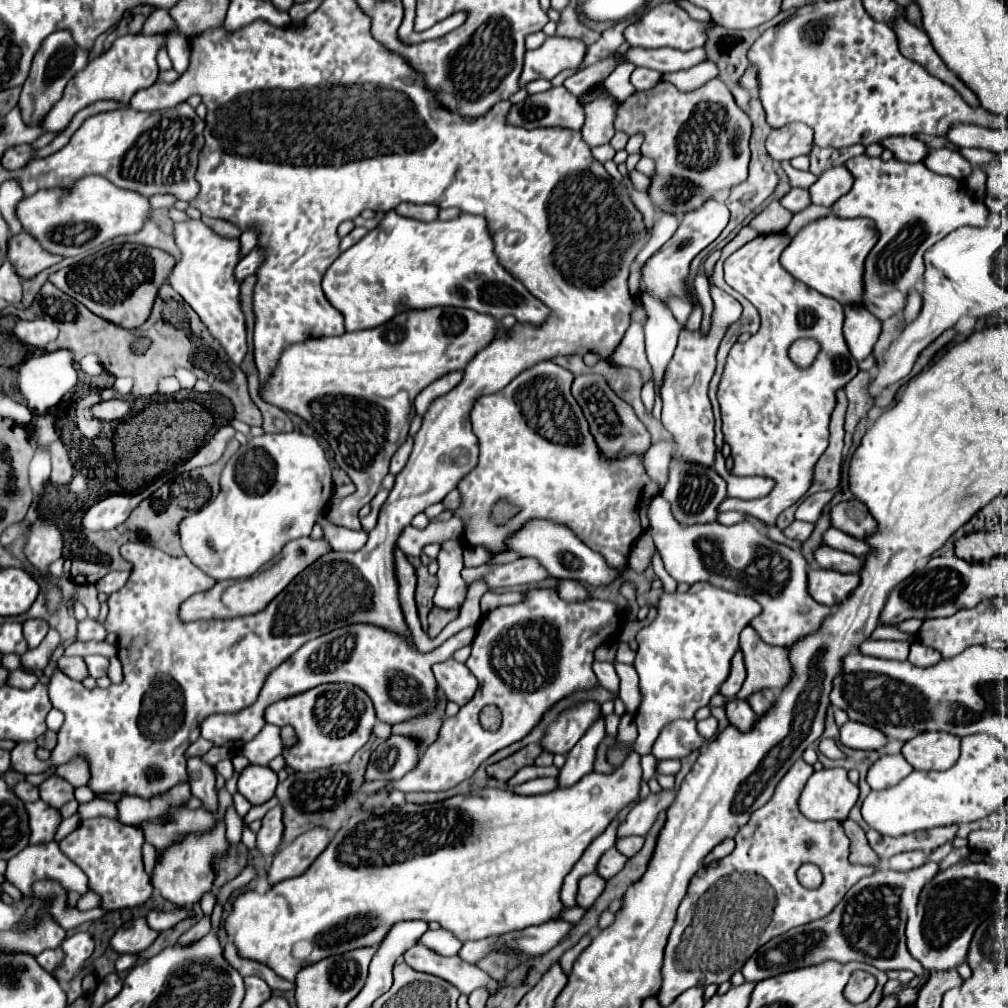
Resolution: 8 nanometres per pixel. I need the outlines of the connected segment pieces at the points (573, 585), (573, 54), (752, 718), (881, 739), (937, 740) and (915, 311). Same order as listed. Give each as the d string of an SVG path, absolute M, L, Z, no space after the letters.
M560 579L556 591L558 591L558 595L560 595L564 601L568 601L568 603L588 599L588 591L586 591L578 581L572 581L572 579Z
M548 37L542 47L526 53L520 87L534 79L552 79L564 69L578 69L584 53L586 45L578 39Z
M730 699L730 701L724 705L724 711L726 711L728 721L730 721L734 727L742 729L742 731L752 729L752 725L756 723L756 713L750 709L748 701Z
M848 721L840 727L840 741L850 749L880 749L886 745L886 735L870 725Z
M926 731L906 741L902 755L914 769L944 771L960 757L960 737L942 731Z
M910 293L906 300L903 310L904 318L907 324L911 323L919 314L922 308L922 297L920 293Z

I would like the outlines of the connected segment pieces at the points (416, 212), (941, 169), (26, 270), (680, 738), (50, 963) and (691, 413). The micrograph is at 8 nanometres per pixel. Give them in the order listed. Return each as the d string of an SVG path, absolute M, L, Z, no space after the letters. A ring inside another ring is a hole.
M402 203L396 207L396 213L408 219L418 219L418 221L434 221L438 215L438 207L434 205L412 205L412 203Z
M948 147L932 149L924 165L938 175L950 175L954 179L964 179L972 171L972 165L958 151L948 149Z
M22 231L10 237L8 259L22 279L30 279L36 273L44 271L46 267L52 267L54 263L58 263L62 257L44 251L32 235Z
M682 719L666 725L658 735L658 741L652 747L652 755L662 759L682 759L694 749L702 747L702 737L696 731L696 719Z
M58 947L58 949L42 951L36 959L38 959L38 963L40 963L46 971L54 973L54 969L58 969L58 965L62 965L62 949Z
M710 285L712 301L714 301L714 311L712 311L712 323L710 331L704 335L700 329L698 331L688 331L682 329L678 337L678 347L674 351L672 361L666 367L664 375L664 385L662 385L662 425L672 433L674 443L676 443L676 453L674 457L678 461L690 461L698 463L702 467L712 467L714 465L714 417L712 417L712 405L708 399L708 383L714 375L716 369L716 351L718 345L728 331L728 327L738 321L742 315L742 305L730 297L726 291L718 289L716 285Z

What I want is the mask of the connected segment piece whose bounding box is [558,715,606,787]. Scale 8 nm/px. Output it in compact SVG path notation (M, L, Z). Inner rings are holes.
M600 715L598 721L594 721L594 725L586 731L586 735L568 753L566 765L560 769L560 775L558 775L560 787L574 785L578 779L582 779L584 775L588 775L592 771L594 759L596 759L596 747L600 745L600 741L604 737L606 737L604 715Z

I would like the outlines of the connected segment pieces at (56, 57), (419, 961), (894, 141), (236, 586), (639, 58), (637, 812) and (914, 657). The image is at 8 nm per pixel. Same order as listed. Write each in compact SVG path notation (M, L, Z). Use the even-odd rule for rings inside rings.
M62 29L62 31L56 31L50 37L46 37L46 41L42 41L42 47L34 55L30 75L22 87L20 107L22 107L24 123L38 125L38 121L42 121L42 117L50 111L50 107L62 97L62 91L64 91L66 83L72 79L72 75L82 71L82 67L86 67L86 63L88 63L88 51L74 43L70 31Z
M422 943L410 947L404 953L404 961L416 971L424 971L450 981L464 995L470 995L478 987L488 987L490 993L498 991L498 981L490 979L488 973L484 973L476 965L470 965L460 957L438 955L436 951L424 947Z
M888 137L880 145L890 149L898 161L918 163L918 161L924 161L924 157L928 155L926 145L914 137Z
M294 539L284 545L282 553L274 557L264 569L254 573L248 579L230 579L230 581L218 581L210 591L192 595L188 601L182 603L180 617L182 621L196 621L196 619L234 619L234 617L246 617L260 613L300 571L304 571L308 565L312 565L318 557L326 555L330 547L324 539Z
M630 47L626 53L622 53L624 61L630 61L636 67L648 67L654 71L674 73L688 67L694 67L702 61L706 61L704 47L692 49L692 51L676 51L676 49L642 49L642 47Z
M662 789L660 793L650 793L644 799L638 799L636 805L630 809L624 823L618 827L618 837L622 835L646 835L652 823L656 821L656 815L660 811L666 811L676 797L674 789Z
M914 641L910 647L910 655L908 661L920 667L928 667L928 665L936 665L942 659L942 655L936 649L930 649L926 645L922 645L920 641Z

